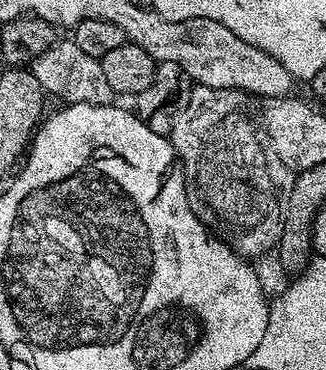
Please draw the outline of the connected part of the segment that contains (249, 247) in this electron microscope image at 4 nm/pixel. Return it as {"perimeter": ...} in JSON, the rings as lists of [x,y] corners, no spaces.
{"perimeter":[[[196,86],[188,103],[178,112],[170,135],[180,166],[184,169],[186,196],[190,208],[205,226],[211,228],[238,254],[257,260],[267,250],[275,251],[280,245],[284,214],[288,211],[290,188],[296,174],[282,164],[275,150],[266,145],[258,110],[252,107],[253,95],[247,90]]]}

